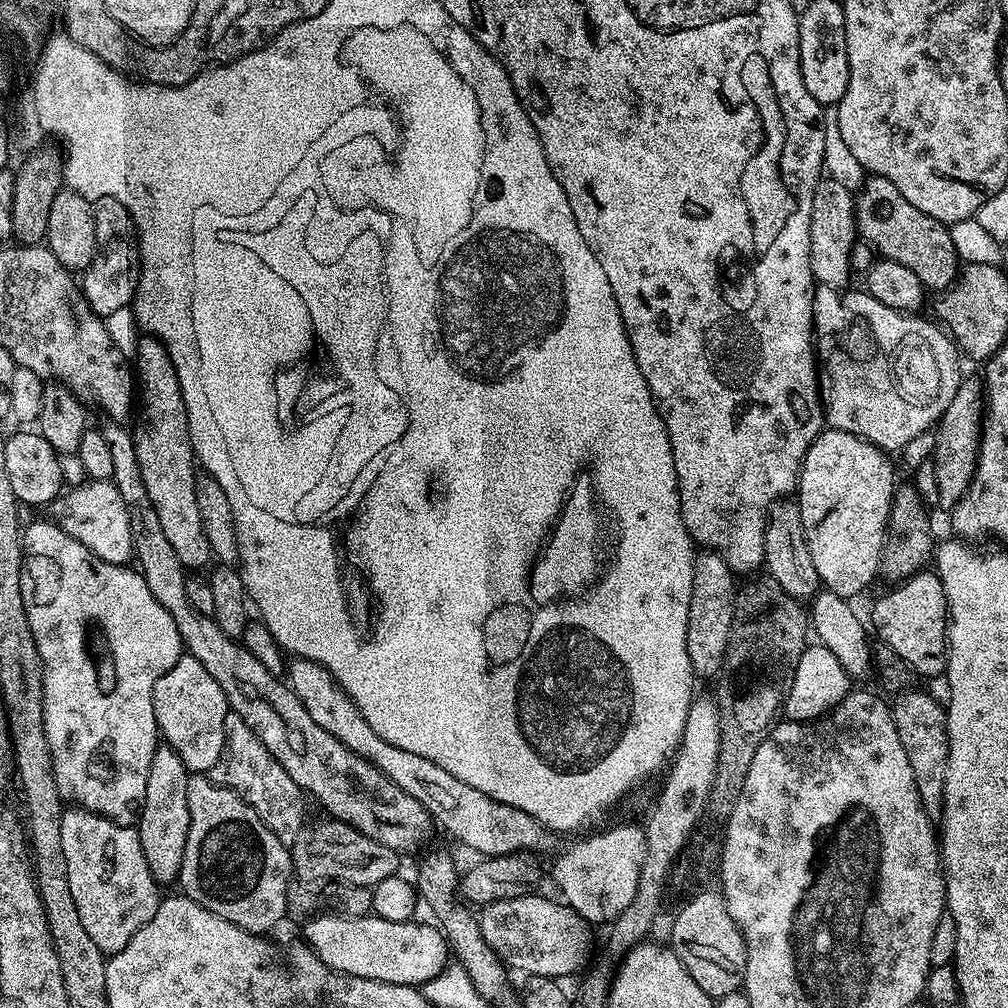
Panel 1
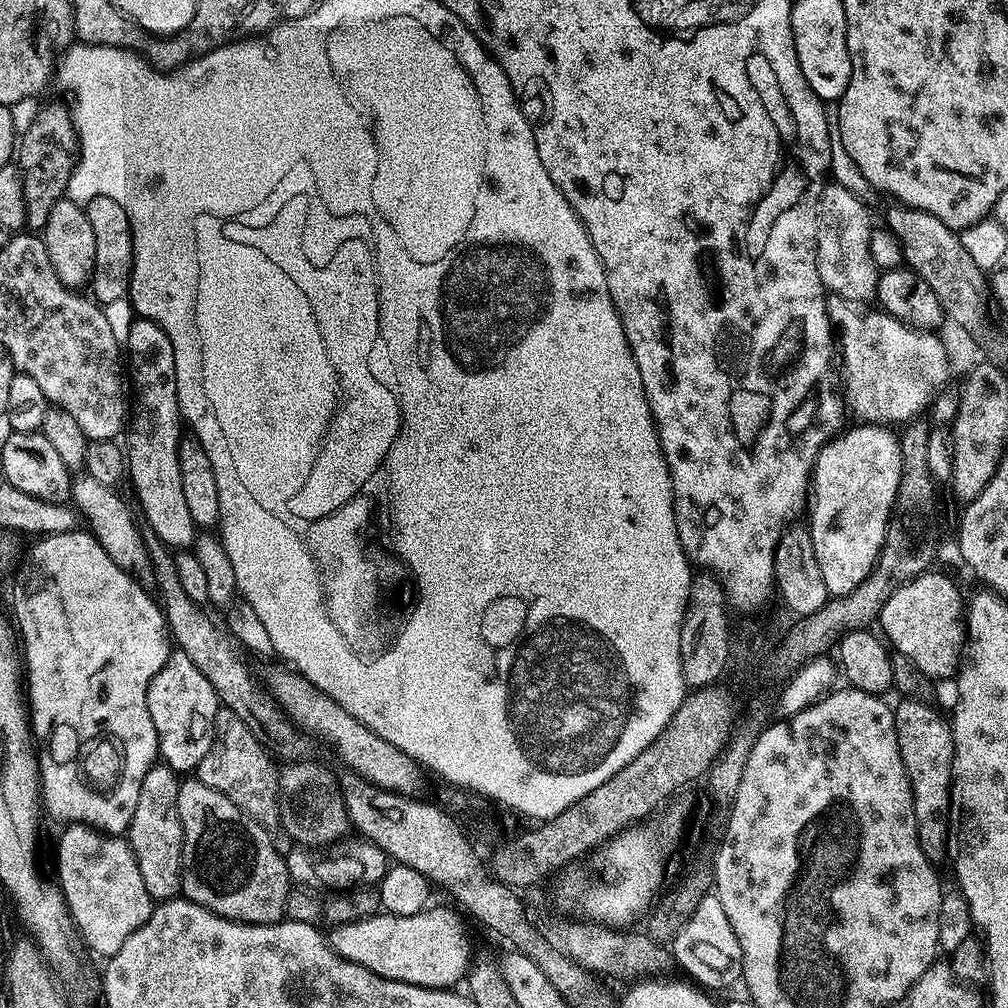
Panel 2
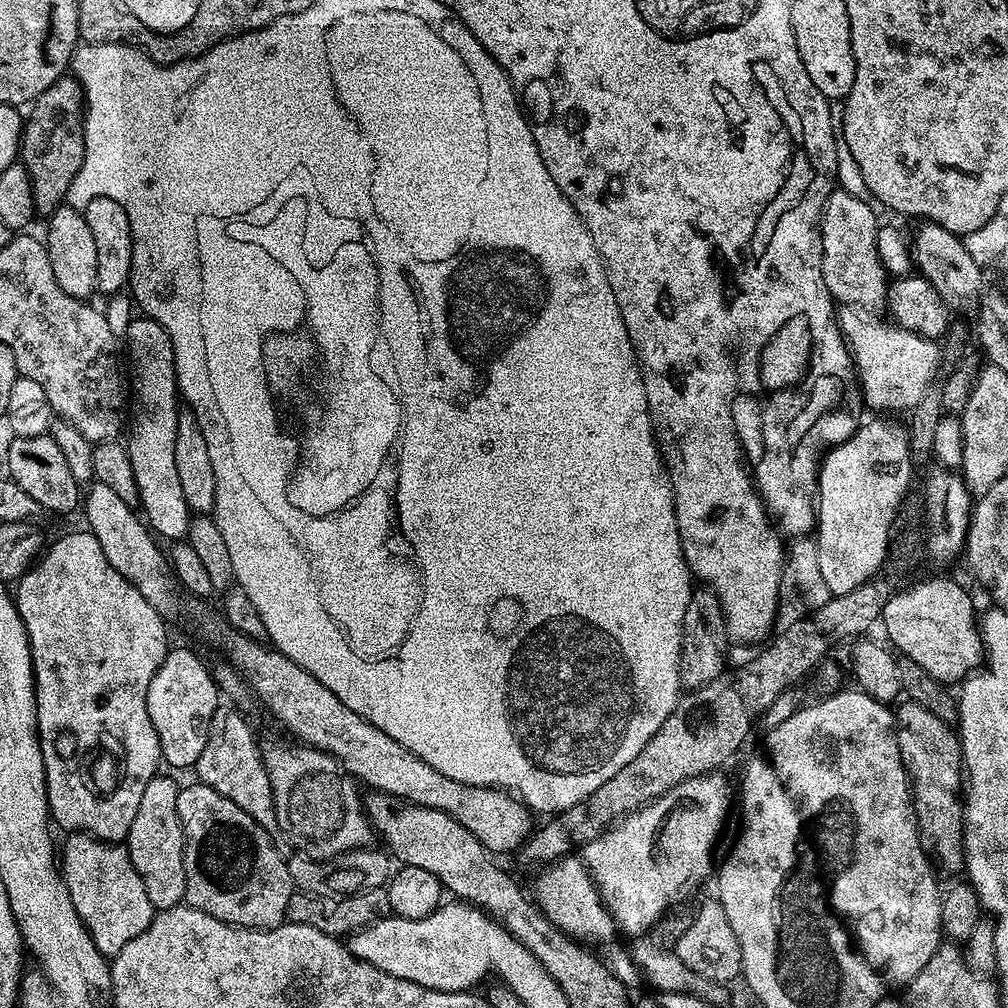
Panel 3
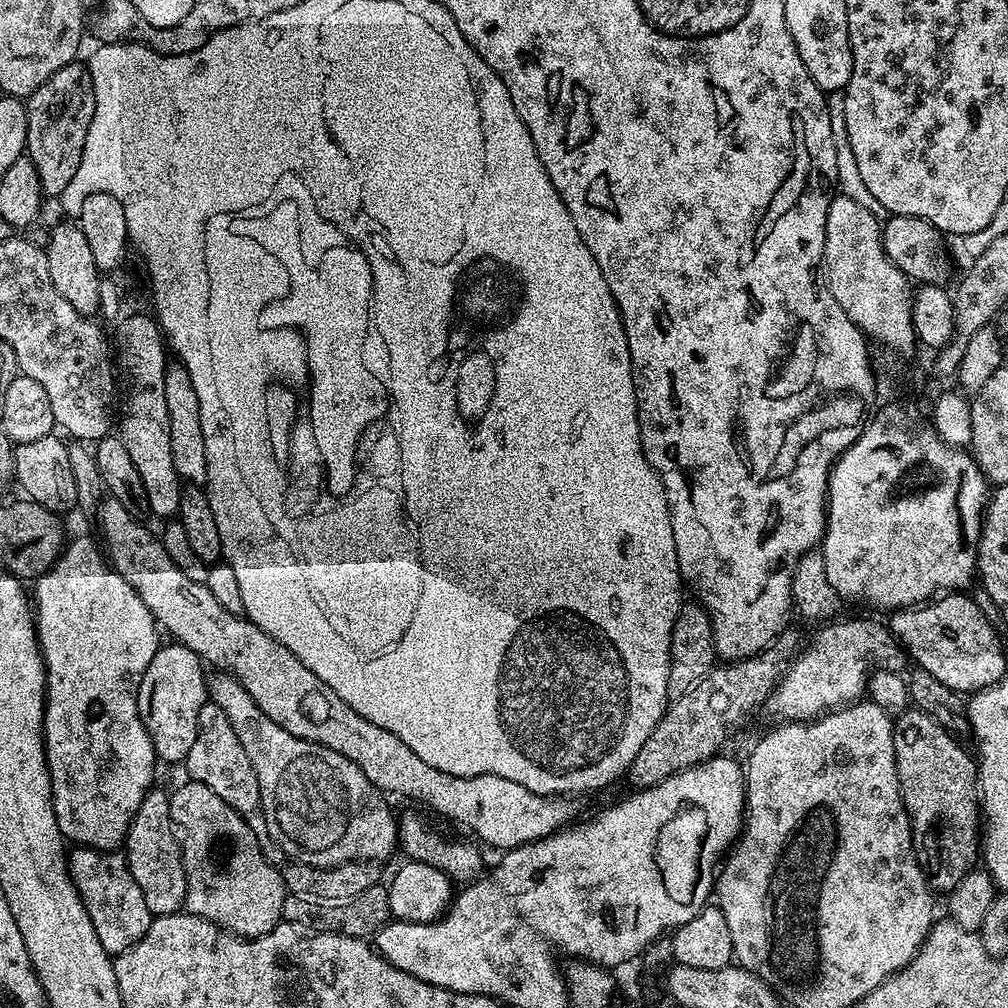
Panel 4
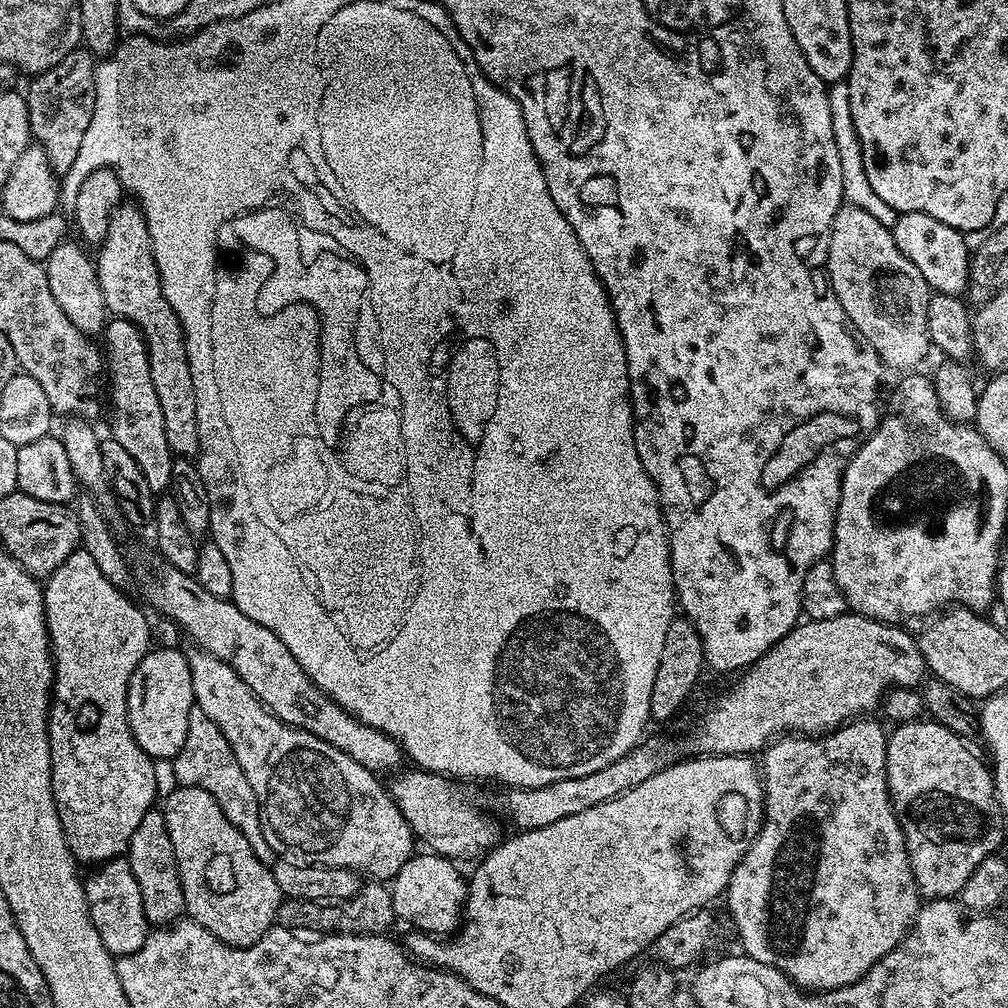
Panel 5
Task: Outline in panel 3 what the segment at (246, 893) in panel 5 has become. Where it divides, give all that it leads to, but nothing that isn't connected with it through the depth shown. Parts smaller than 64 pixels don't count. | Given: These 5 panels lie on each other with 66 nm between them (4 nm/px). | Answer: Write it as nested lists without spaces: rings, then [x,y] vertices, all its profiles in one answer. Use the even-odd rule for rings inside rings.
[[[191,782],[192,784],[184,784],[178,794],[178,818],[184,826],[184,869],[186,870],[186,890],[184,898],[187,907],[197,908],[206,914],[210,914],[214,918],[218,918],[223,924],[234,924],[237,928],[251,928],[253,930],[263,930],[266,928],[277,928],[278,925],[285,923],[288,914],[288,903],[294,891],[294,885],[290,878],[290,870],[285,853],[280,853],[278,849],[272,845],[273,837],[258,822],[254,822],[254,818],[250,818],[250,814],[246,814],[246,810],[242,810],[238,806],[234,806],[234,802],[230,802],[230,798],[222,798],[222,794],[218,794],[218,790],[210,790],[210,786],[199,782]]]

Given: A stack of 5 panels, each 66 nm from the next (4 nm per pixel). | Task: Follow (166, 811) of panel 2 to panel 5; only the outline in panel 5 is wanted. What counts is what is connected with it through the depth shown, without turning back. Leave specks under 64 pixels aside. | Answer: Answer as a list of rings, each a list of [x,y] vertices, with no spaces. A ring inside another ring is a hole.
[[[163,811],[148,812],[146,818],[138,822],[138,830],[134,830],[134,838],[130,838],[128,843],[126,859],[130,862],[130,870],[142,890],[142,910],[146,910],[149,925],[175,924],[185,915],[184,891],[174,854],[174,842],[170,842],[170,830],[166,830]]]

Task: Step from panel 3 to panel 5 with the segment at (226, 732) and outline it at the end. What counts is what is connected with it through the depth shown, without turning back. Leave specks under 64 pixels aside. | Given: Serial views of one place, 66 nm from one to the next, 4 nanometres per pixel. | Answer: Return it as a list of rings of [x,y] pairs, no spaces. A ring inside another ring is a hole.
[[[193,706],[190,710],[190,726],[186,730],[186,742],[176,759],[171,761],[170,768],[176,775],[175,783],[186,788],[201,788],[206,790],[222,806],[222,814],[230,818],[230,822],[246,842],[254,850],[254,854],[262,863],[273,865],[278,857],[276,851],[266,842],[266,834],[260,817],[258,798],[250,782],[246,782],[246,774],[242,774],[242,766],[238,766],[238,758],[234,758],[234,750],[230,750],[230,742],[226,742],[226,734],[214,726],[214,721],[202,711]]]

